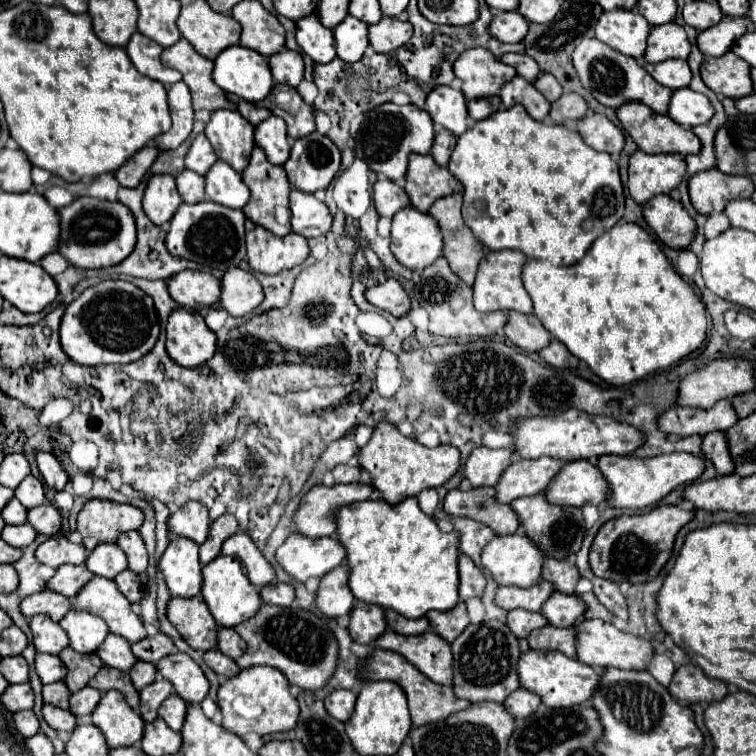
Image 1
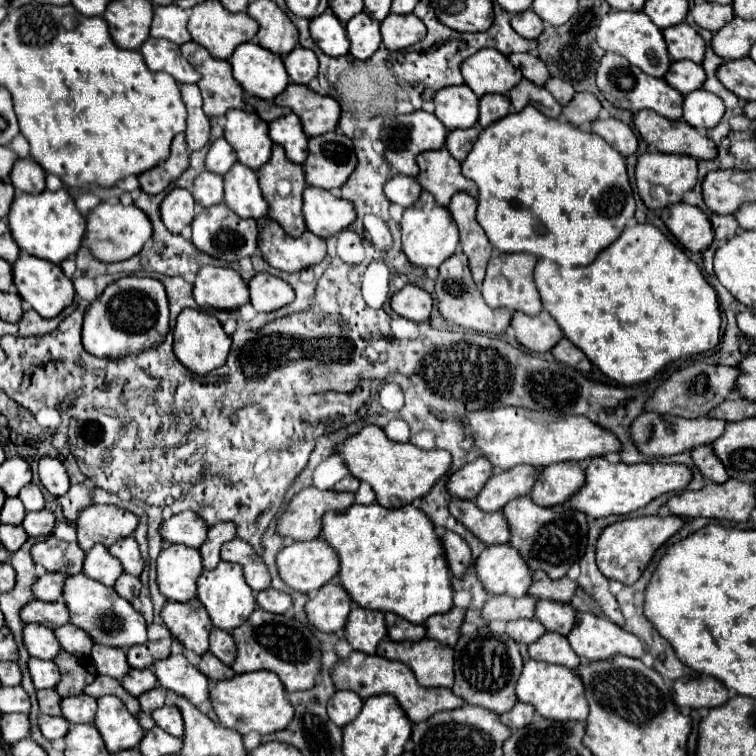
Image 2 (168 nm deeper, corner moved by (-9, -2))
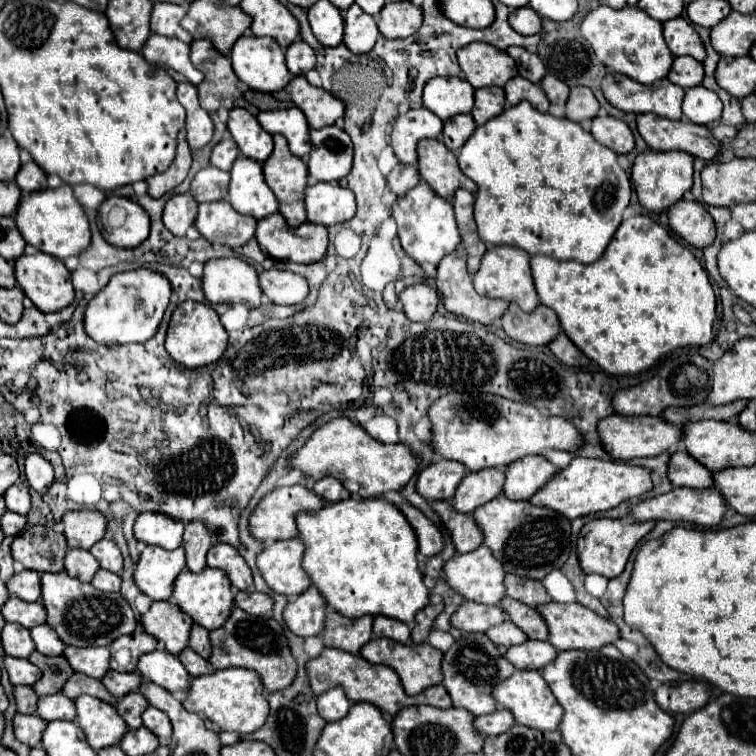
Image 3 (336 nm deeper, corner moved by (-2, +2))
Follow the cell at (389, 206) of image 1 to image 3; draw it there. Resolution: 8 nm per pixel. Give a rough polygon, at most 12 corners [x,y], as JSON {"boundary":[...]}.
{"boundary":[[397,164],[387,176],[393,194],[403,196],[419,182],[415,166]]}

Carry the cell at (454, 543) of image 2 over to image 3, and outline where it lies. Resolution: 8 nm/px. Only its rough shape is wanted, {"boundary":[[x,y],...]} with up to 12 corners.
{"boundary":[[403,502],[399,510],[417,532],[417,550],[433,556],[443,536],[421,510]]}

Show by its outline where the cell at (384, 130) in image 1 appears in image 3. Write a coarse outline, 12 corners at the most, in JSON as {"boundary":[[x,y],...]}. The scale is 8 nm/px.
{"boundary":[[429,108],[401,114],[391,132],[399,162],[417,164],[417,142],[437,138],[443,122]]}

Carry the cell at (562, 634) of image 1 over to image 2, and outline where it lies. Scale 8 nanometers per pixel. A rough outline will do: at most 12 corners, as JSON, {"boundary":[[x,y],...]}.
{"boundary":[[546,632],[528,646],[532,660],[578,668],[566,636]]}

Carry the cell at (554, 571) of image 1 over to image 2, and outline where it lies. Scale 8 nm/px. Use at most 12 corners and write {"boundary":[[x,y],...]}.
{"boundary":[[536,570],[528,590],[544,600],[570,602],[578,588],[568,576],[552,580]]}

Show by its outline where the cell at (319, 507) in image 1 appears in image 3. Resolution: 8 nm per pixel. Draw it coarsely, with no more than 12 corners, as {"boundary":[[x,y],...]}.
{"boundary":[[305,486],[275,488],[251,512],[261,542],[295,538],[297,512],[319,510]]}

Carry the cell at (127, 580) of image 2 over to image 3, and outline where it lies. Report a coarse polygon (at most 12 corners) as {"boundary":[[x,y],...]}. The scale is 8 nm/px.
{"boundary":[[99,570],[91,586],[105,592],[119,592],[119,574]]}

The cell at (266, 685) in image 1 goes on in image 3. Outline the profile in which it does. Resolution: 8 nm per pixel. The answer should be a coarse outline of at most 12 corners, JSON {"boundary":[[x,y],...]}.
{"boundary":[[243,668],[191,680],[183,708],[241,736],[261,728],[269,704]]}

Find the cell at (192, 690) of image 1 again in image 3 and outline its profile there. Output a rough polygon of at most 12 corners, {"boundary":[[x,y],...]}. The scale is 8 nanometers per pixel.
{"boundary":[[143,654],[137,672],[175,692],[187,690],[189,674],[177,656]]}

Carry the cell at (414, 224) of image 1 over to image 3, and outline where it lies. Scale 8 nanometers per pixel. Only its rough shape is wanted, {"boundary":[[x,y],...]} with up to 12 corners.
{"boundary":[[423,180],[393,202],[401,246],[437,266],[461,244],[451,202]]}

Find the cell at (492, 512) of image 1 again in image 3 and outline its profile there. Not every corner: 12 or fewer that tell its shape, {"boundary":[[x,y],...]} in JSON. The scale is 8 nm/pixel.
{"boundary":[[431,502],[459,554],[483,544],[471,514]]}

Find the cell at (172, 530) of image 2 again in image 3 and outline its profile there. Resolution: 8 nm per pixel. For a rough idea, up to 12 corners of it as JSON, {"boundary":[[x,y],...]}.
{"boundary":[[155,512],[135,520],[139,542],[173,550],[181,546],[179,520]]}

